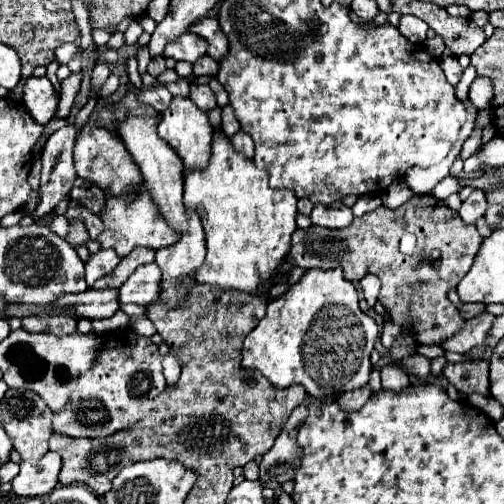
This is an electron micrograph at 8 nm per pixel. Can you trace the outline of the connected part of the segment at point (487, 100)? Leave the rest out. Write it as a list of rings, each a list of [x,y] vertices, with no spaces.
[[[476,77],[474,83],[470,85],[470,101],[478,109],[490,109],[492,107],[492,97],[494,97],[494,87],[488,77]]]

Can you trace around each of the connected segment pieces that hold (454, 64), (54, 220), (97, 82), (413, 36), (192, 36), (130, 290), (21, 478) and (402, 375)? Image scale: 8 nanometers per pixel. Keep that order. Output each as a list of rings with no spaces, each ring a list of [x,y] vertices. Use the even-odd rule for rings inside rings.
[[[442,55],[438,63],[440,63],[442,71],[446,73],[446,77],[448,77],[448,83],[456,85],[456,83],[460,81],[460,77],[462,77],[462,71],[464,71],[464,69],[460,67],[458,59],[456,59],[454,55]]]
[[[55,215],[48,219],[40,217],[36,222],[48,226],[54,233],[62,238],[68,234],[69,223],[65,215]]]
[[[97,63],[93,69],[93,73],[90,80],[90,87],[95,92],[98,91],[105,81],[110,76],[110,69],[104,63]]]
[[[402,15],[398,31],[412,43],[424,43],[426,33],[428,33],[428,25],[422,19],[416,19],[414,15]]]
[[[188,31],[184,33],[180,39],[168,43],[166,51],[164,51],[164,57],[172,57],[176,61],[188,61],[188,63],[194,63],[196,59],[204,57],[208,51],[208,43],[206,39],[202,39],[200,35]]]
[[[156,263],[140,265],[120,287],[120,303],[150,305],[162,291],[162,271]]]
[[[48,451],[36,465],[22,461],[20,473],[12,479],[12,491],[20,497],[48,495],[58,483],[60,465],[62,465],[62,457],[52,451]]]
[[[386,365],[382,371],[382,389],[384,391],[392,391],[392,393],[402,393],[410,387],[410,379],[406,375],[406,371],[400,365]]]

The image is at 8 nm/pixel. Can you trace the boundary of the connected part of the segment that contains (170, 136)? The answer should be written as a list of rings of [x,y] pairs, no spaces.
[[[174,97],[172,105],[162,113],[162,121],[158,125],[158,135],[164,139],[182,159],[184,171],[194,171],[194,169],[204,169],[208,167],[210,155],[212,155],[212,127],[208,123],[208,117],[204,111],[200,111],[190,99],[184,97]]]

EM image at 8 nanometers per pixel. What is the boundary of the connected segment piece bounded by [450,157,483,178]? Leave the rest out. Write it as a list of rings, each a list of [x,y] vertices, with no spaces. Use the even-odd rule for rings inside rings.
[[[458,157],[450,169],[450,175],[457,178],[477,178],[482,175],[483,171],[465,173],[463,170],[463,163],[464,162]]]

